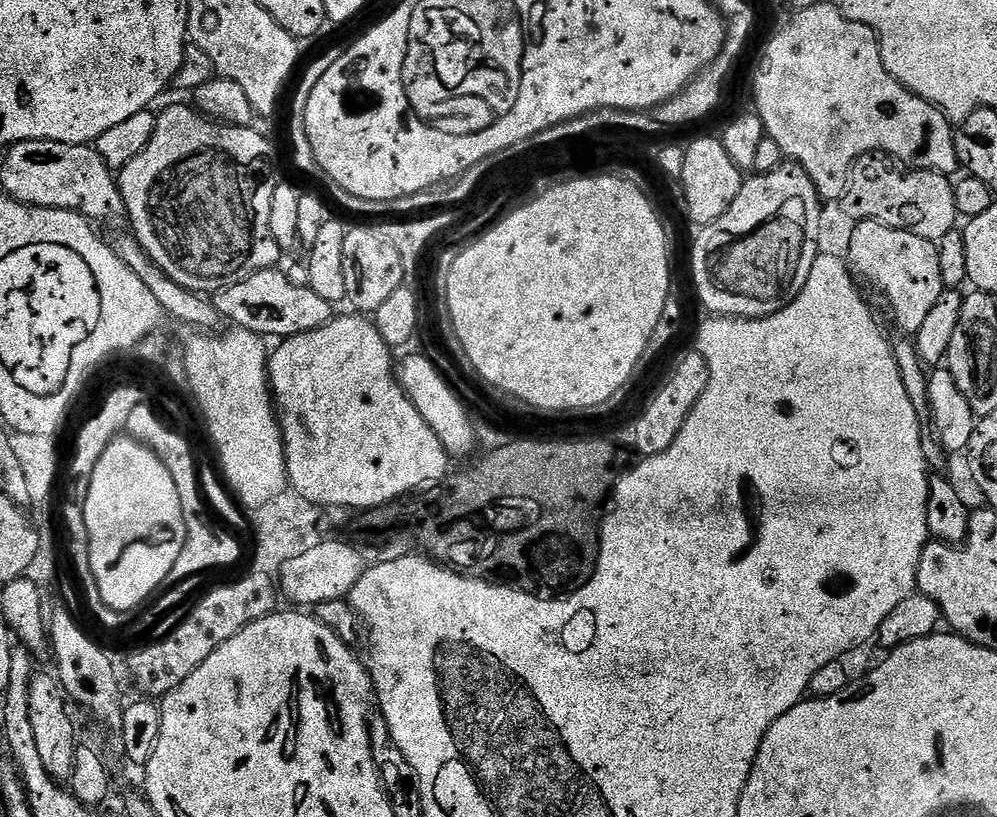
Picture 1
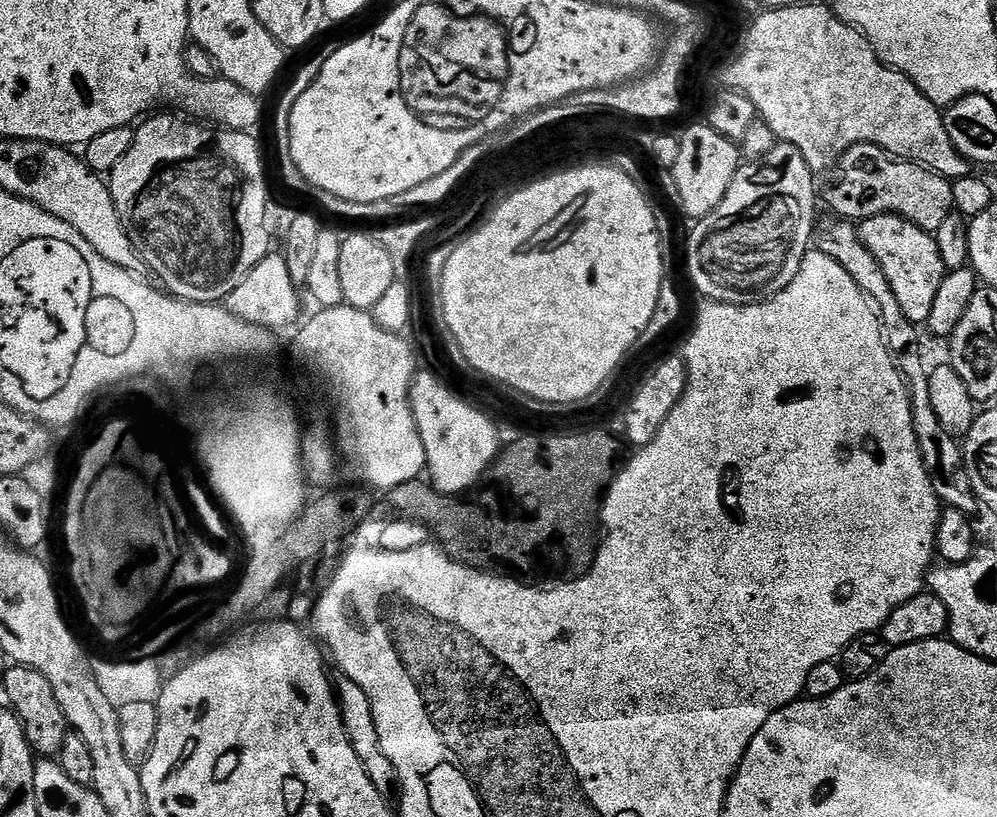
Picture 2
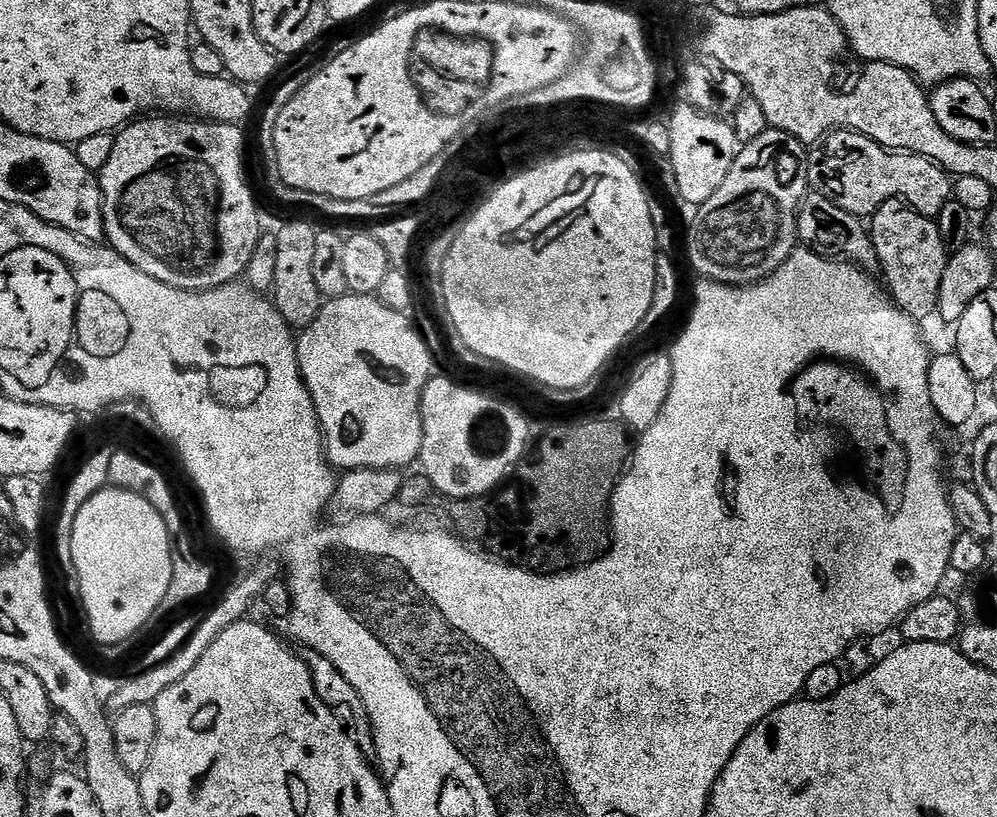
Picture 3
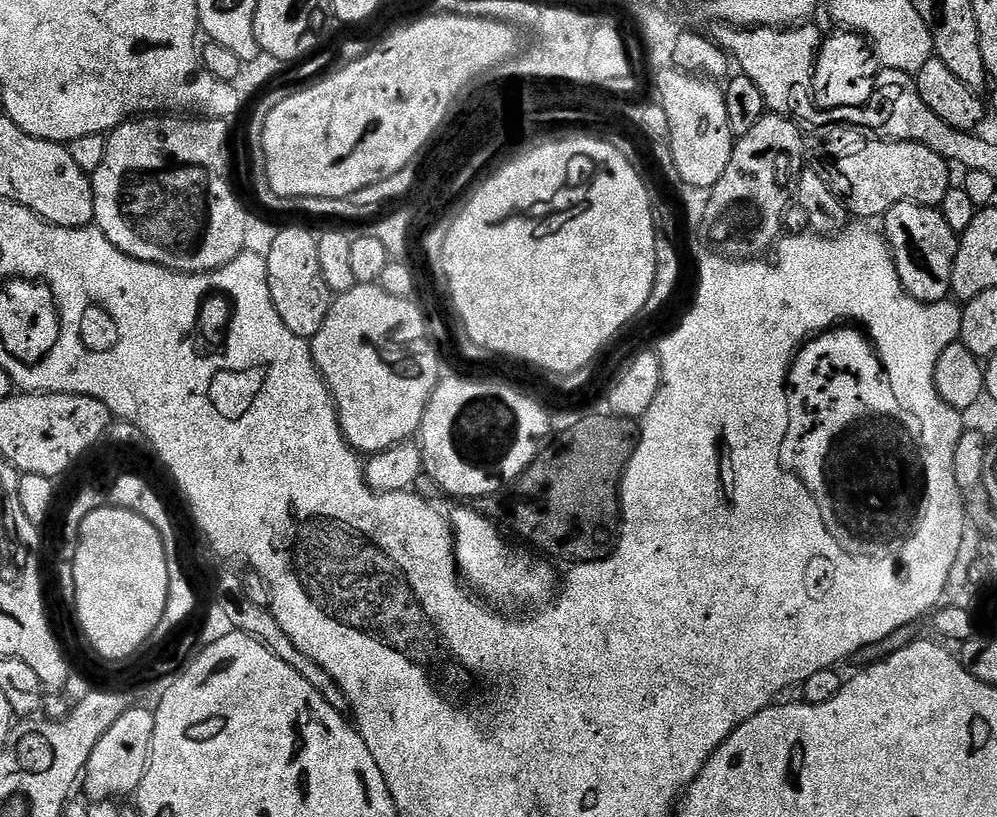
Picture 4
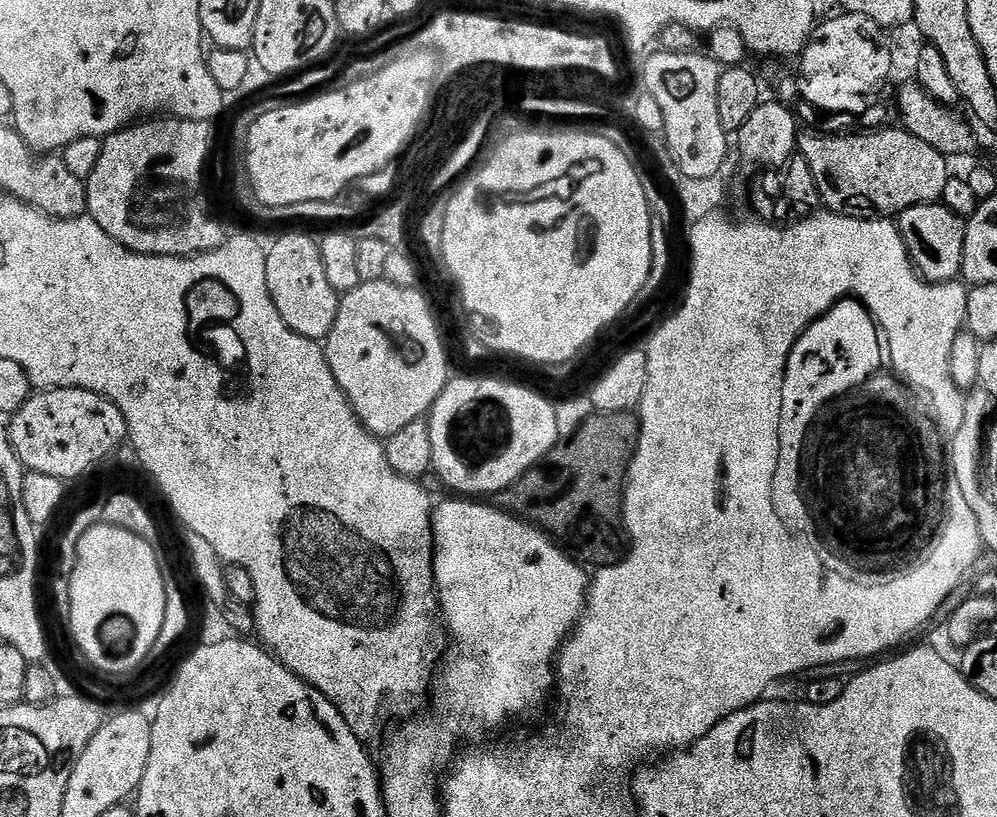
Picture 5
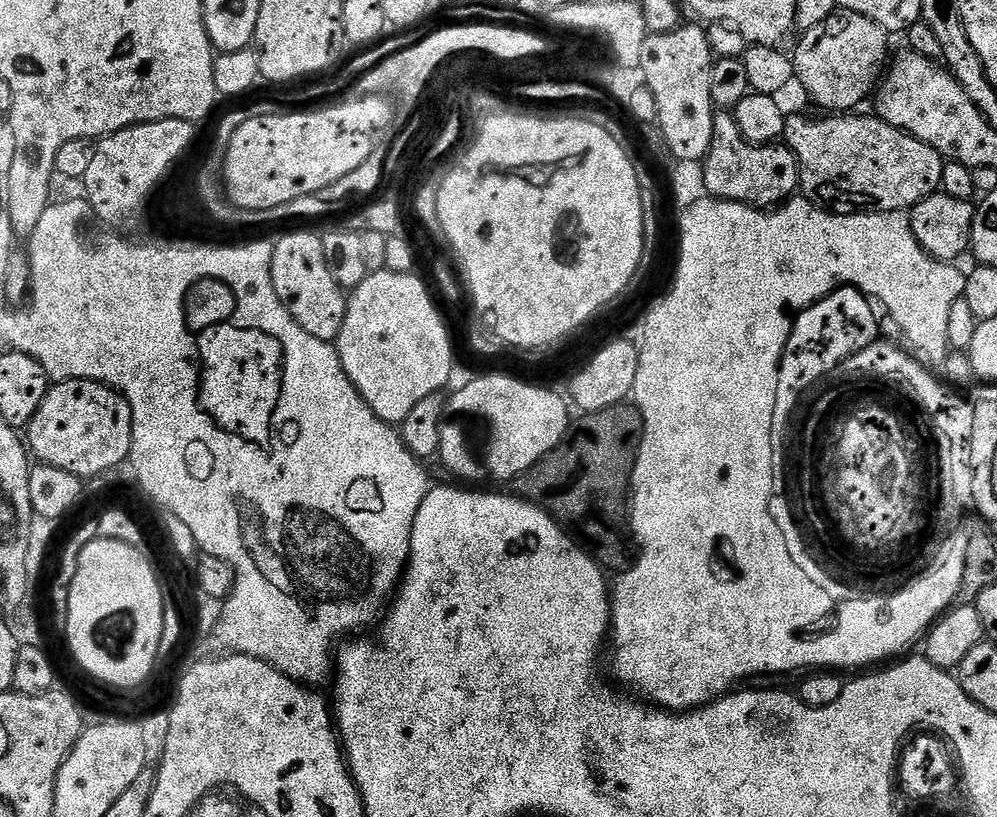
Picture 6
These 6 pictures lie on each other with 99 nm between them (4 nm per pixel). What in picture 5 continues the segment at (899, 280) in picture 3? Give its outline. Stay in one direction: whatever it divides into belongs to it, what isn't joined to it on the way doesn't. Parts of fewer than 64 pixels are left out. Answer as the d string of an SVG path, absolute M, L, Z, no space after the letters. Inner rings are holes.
M943 202L919 204L899 213L898 227L912 265L925 280L931 284L944 284L961 275L960 267L968 229L965 217L954 214L954 210L950 210Z

